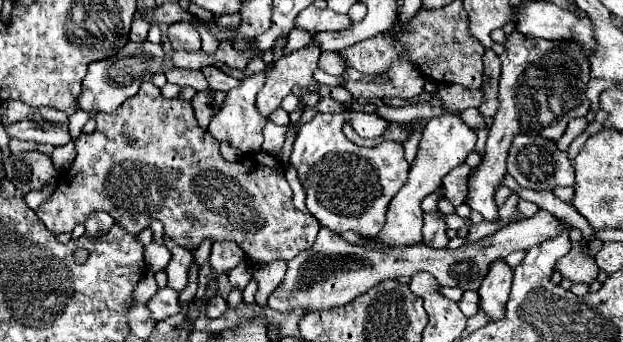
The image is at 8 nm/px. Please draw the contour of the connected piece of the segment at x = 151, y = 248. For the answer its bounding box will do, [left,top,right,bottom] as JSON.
[144,242,172,272]

